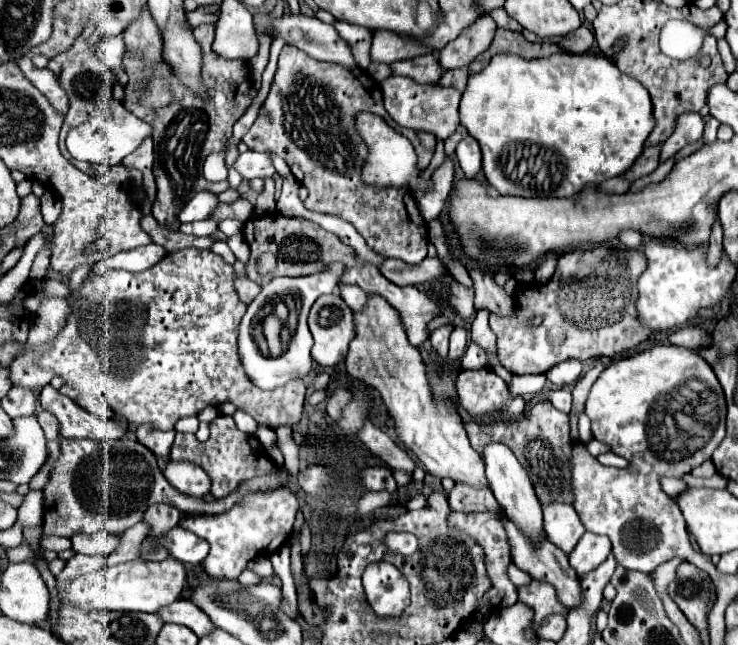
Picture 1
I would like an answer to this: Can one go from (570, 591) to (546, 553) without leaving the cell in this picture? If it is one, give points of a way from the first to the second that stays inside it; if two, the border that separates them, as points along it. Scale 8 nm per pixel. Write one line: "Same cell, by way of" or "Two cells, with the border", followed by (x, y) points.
Same cell, by way of (558, 572)

